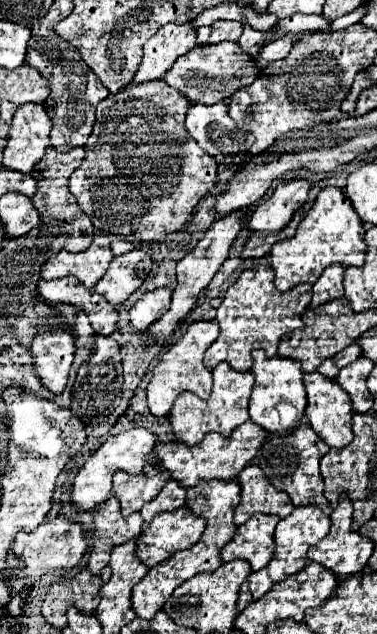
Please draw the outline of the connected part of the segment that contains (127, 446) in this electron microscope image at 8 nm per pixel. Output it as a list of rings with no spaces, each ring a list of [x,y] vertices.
[[[134,427],[134,429],[124,431],[124,433],[120,433],[120,435],[108,437],[108,439],[90,455],[90,459],[80,467],[78,475],[74,477],[70,501],[78,507],[80,513],[92,511],[96,505],[104,503],[104,501],[110,497],[110,491],[112,491],[110,481],[112,481],[112,475],[114,475],[116,471],[126,471],[126,473],[130,473],[130,475],[142,473],[144,459],[146,459],[146,455],[154,449],[154,445],[156,445],[156,435],[152,435],[148,429],[142,429],[142,427]]]

